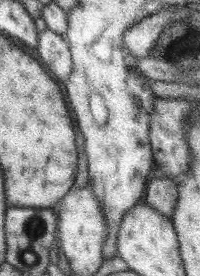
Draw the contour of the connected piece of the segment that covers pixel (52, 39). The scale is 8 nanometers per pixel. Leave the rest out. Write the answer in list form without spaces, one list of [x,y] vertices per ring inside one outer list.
[[[45,29],[37,34],[35,48],[40,62],[46,66],[48,73],[55,80],[64,81],[71,71],[71,56],[63,35]]]

